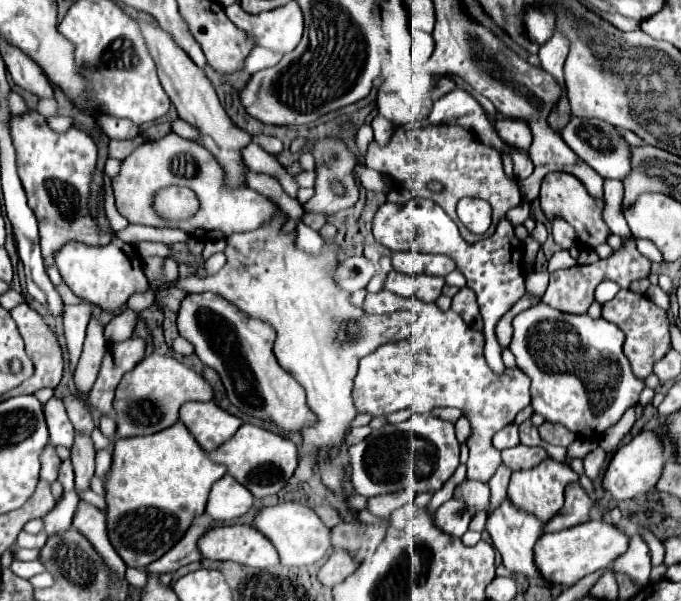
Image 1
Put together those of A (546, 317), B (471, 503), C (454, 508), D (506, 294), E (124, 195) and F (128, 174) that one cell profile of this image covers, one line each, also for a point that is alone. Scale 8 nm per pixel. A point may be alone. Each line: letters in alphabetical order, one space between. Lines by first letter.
A
B
C
D
E F

